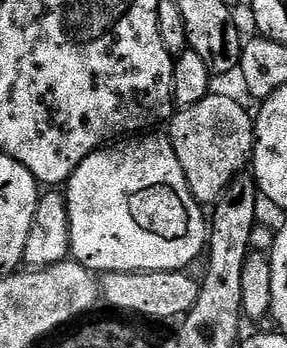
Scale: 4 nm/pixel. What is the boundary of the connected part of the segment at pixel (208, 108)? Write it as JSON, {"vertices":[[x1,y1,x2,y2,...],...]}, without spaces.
{"vertices":[[210,94,195,102,195,106,174,111,167,127,175,158,179,158,179,166,183,166,191,194,202,206,216,205,225,187,242,175,250,163,255,139,251,112,229,96]]}

